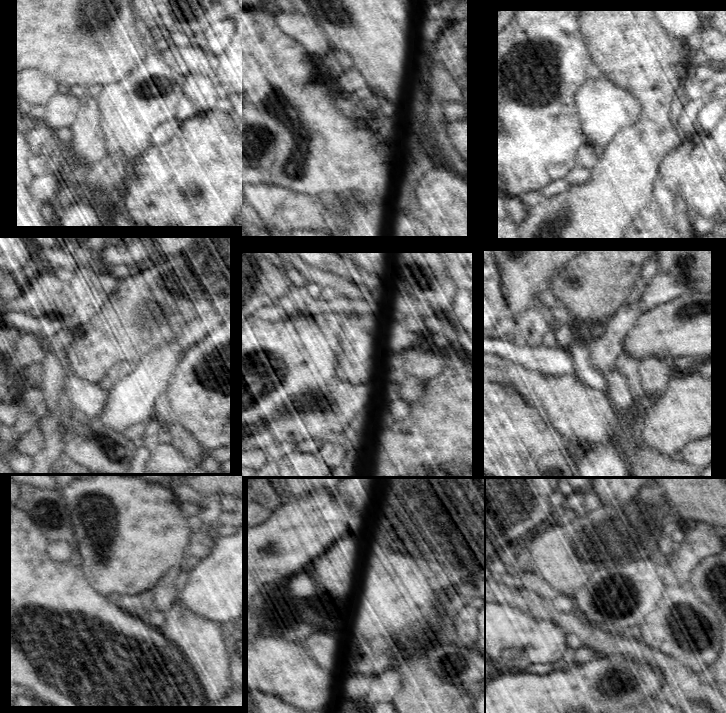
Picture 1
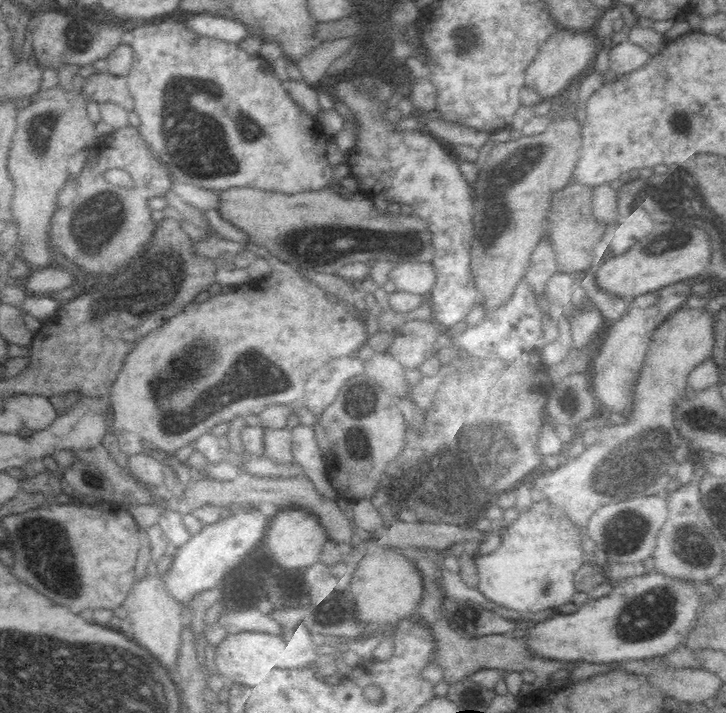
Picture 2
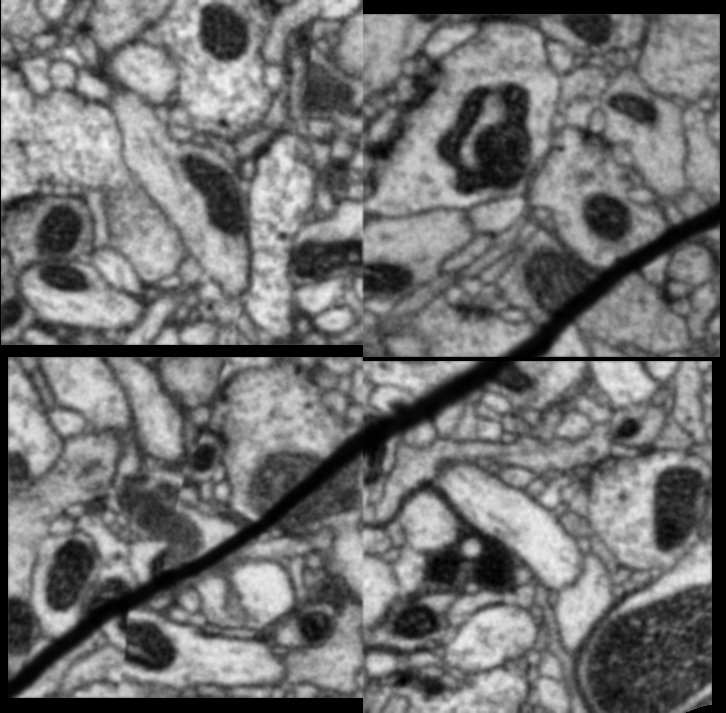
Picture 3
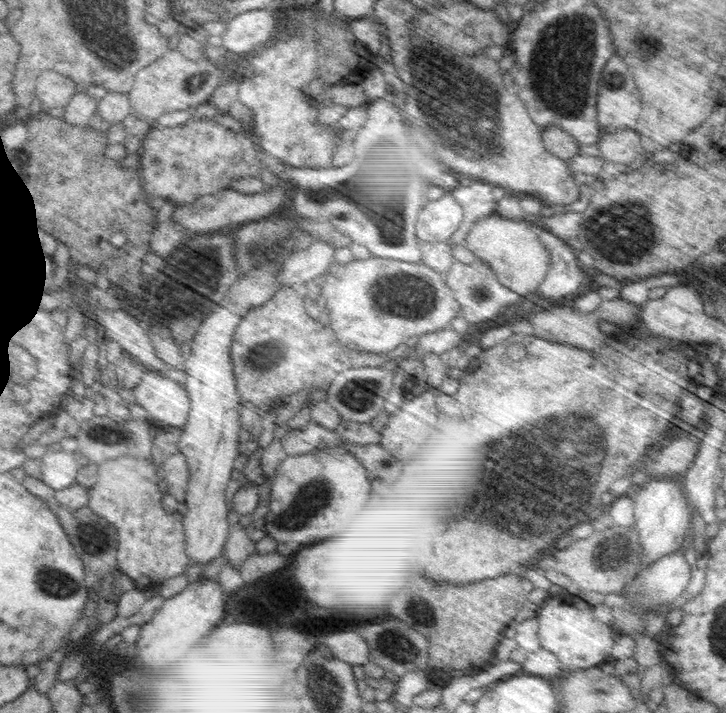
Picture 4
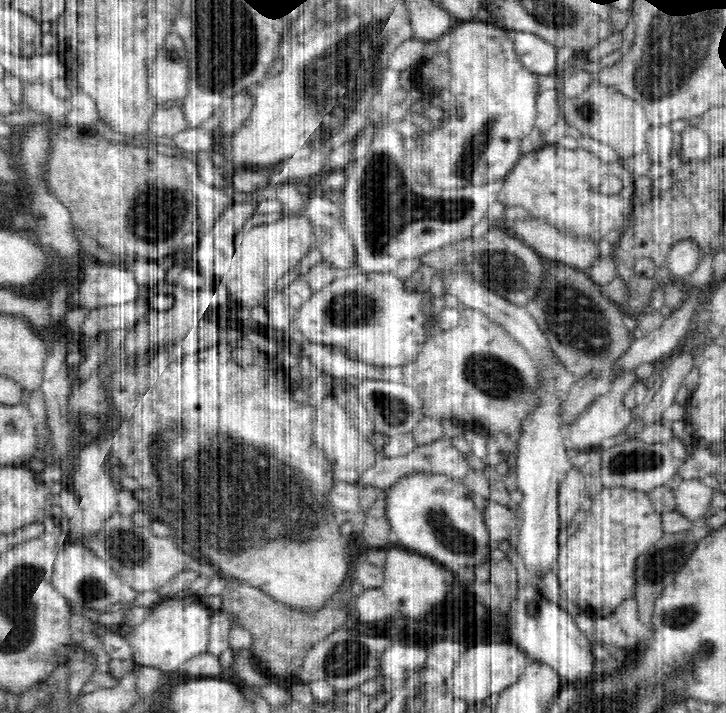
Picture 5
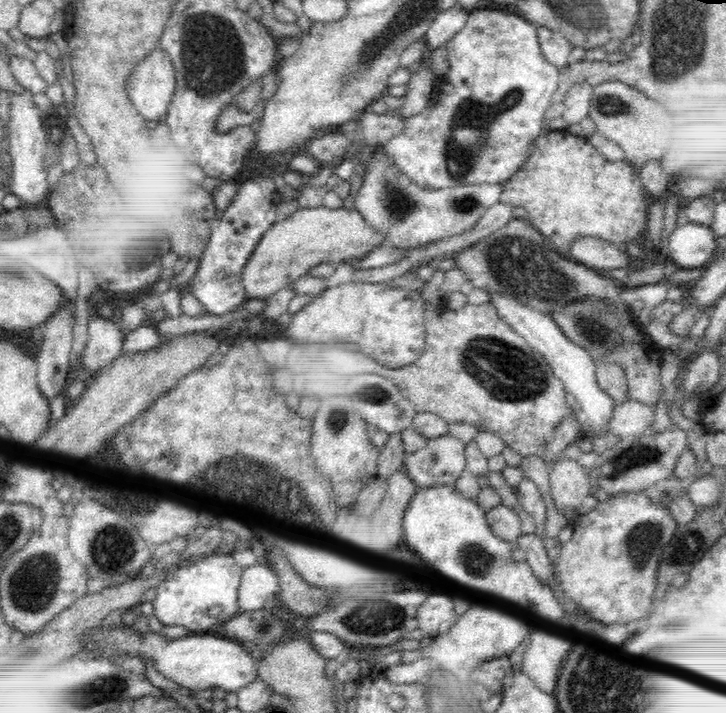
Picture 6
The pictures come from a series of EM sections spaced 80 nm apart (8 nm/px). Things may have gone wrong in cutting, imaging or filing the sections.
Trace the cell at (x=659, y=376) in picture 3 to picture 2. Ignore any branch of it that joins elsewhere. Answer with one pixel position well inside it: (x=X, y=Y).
(x=24, y=412)

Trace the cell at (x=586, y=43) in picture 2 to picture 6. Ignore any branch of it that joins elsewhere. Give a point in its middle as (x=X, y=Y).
(x=149, y=86)

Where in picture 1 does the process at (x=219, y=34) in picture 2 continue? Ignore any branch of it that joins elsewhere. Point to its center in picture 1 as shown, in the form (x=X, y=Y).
(x=302, y=28)

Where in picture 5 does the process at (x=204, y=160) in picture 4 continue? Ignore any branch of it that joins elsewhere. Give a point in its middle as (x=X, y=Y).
(x=558, y=185)

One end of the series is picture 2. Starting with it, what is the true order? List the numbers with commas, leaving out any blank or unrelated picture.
2, 3, 1, 6, 5, 4

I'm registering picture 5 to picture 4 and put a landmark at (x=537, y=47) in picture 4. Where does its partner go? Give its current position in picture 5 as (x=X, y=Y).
(x=253, y=24)

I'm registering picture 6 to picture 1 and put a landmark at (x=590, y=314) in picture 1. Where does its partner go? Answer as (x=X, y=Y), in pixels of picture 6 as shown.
(x=120, y=293)

